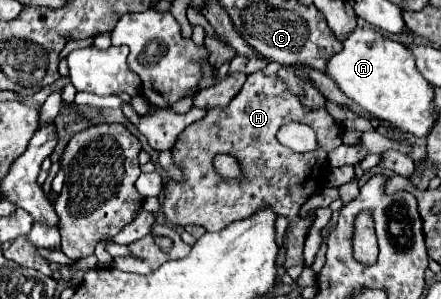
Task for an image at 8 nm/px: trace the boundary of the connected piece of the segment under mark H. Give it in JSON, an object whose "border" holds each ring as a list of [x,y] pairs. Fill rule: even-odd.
{"border":[[[256,71],[246,79],[242,91],[238,91],[230,105],[226,105],[224,109],[208,109],[204,119],[192,123],[190,127],[186,127],[186,131],[182,131],[172,157],[184,173],[184,181],[168,181],[162,211],[174,225],[184,227],[188,223],[194,223],[202,225],[206,231],[220,231],[234,221],[254,215],[254,211],[270,207],[276,215],[288,217],[284,269],[302,265],[302,247],[312,219],[310,215],[300,217],[300,207],[320,191],[322,163],[326,161],[326,153],[340,145],[342,127],[336,125],[334,117],[326,109],[304,107],[278,75],[264,75],[262,71]],[[290,121],[310,125],[316,131],[320,147],[312,153],[296,153],[280,145],[276,131]],[[220,153],[228,153],[240,163],[240,177],[222,179],[220,175],[216,175],[212,159]]]}

